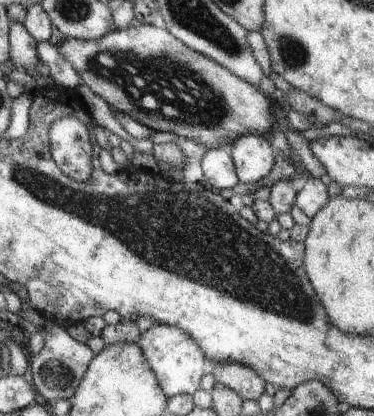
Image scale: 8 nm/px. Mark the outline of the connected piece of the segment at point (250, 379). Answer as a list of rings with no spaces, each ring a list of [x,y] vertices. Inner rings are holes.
[[[212,362],[210,371],[217,382],[236,390],[244,400],[257,400],[264,390],[265,380],[247,365],[231,362]]]

